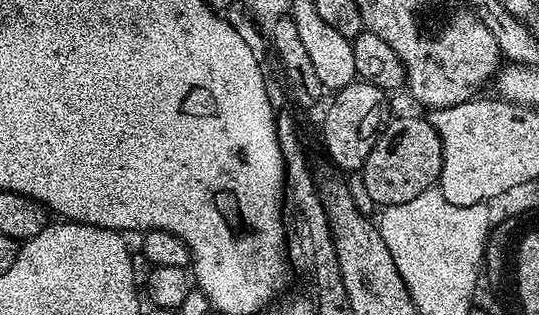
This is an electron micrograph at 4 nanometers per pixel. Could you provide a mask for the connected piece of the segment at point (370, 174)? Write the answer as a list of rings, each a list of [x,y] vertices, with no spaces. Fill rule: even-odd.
[[[398,116],[382,128],[371,153],[364,162],[360,177],[362,188],[378,206],[408,202],[435,187],[442,179],[442,143],[440,134],[429,119],[418,116]]]

